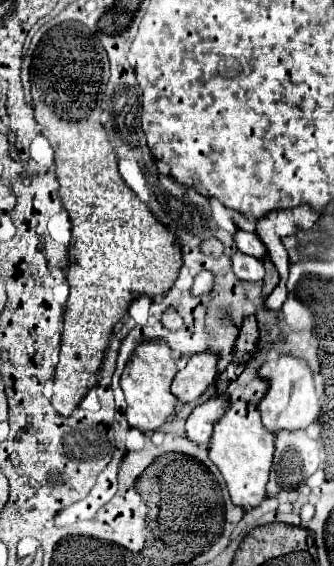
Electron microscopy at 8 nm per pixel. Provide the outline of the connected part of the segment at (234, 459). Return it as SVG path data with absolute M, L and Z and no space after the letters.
M254 377L244 389L230 389L232 407L214 425L210 439L210 459L224 475L232 503L242 509L258 507L266 499L266 485L270 477L270 465L274 455L274 435L262 425L258 401L266 393L266 381Z

